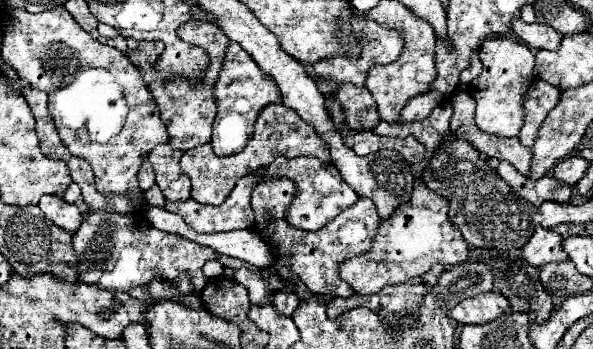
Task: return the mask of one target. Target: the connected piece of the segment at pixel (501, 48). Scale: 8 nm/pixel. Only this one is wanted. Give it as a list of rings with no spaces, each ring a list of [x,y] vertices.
[[[492,38],[482,44],[479,58],[482,74],[468,86],[470,96],[476,100],[476,126],[486,134],[518,136],[522,126],[522,96],[534,80],[534,52],[516,40]]]

